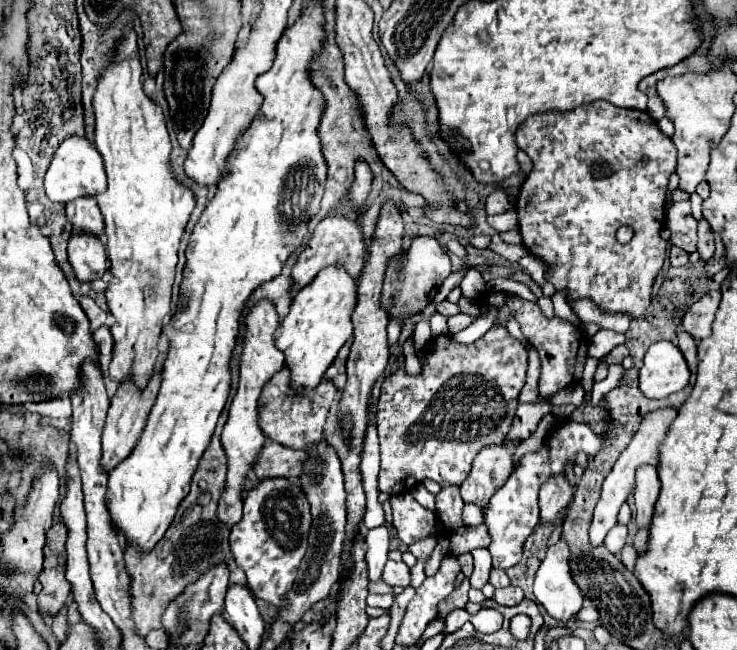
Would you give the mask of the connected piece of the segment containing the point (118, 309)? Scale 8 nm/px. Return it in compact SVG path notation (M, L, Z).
M132 26L124 30L124 38L118 44L114 62L106 68L94 94L94 114L96 114L96 150L102 154L108 188L98 194L98 206L104 216L104 234L108 236L108 260L110 272L116 282L106 290L106 302L110 314L114 316L112 336L114 336L114 356L108 374L112 380L134 380L140 388L146 386L150 374L154 372L158 360L158 336L164 318L170 314L172 284L178 262L178 244L182 232L188 224L190 212L194 210L194 196L190 190L182 188L168 166L170 158L170 138L164 124L162 108L156 106L142 90L142 64L136 48L136 32Z

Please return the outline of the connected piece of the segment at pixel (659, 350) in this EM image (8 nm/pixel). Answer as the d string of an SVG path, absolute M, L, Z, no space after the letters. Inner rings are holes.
M662 340L648 348L640 368L640 390L646 398L658 400L680 392L688 380L690 370L678 346Z

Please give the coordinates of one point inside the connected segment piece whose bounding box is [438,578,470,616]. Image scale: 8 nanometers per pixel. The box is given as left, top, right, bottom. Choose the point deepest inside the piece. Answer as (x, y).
(458, 598)

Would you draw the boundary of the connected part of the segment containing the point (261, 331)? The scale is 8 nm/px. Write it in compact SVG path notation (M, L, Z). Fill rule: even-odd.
M262 300L258 302L250 314L246 316L246 336L244 336L244 350L240 360L240 384L238 392L230 404L228 422L222 430L222 446L228 458L228 476L226 476L226 488L220 496L216 516L222 520L228 528L236 526L236 522L242 520L242 488L246 476L252 472L254 462L266 442L266 434L262 434L262 428L258 426L258 394L262 392L262 386L284 368L284 354L276 348L274 334L278 330L278 314L272 306L272 302Z

